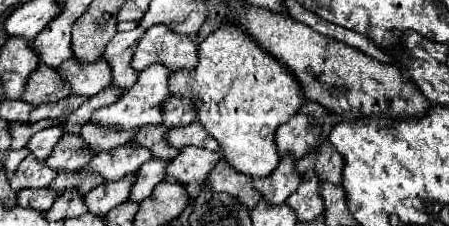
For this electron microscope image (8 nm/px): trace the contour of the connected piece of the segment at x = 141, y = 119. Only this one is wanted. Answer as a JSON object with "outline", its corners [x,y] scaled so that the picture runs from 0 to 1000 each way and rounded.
{"outline":[[[345,279],[341,296],[327,296],[323,314],[310,314],[310,341],[301,358],[301,376],[278,403],[265,447],[225,473],[207,500],[203,535],[216,544],[220,562],[247,571],[247,580],[292,580],[292,571],[310,571],[323,553],[354,553],[359,544],[359,500],[354,500],[354,456],[363,456],[376,429],[376,394],[372,394],[372,350],[376,350],[376,314],[359,288]]]}

